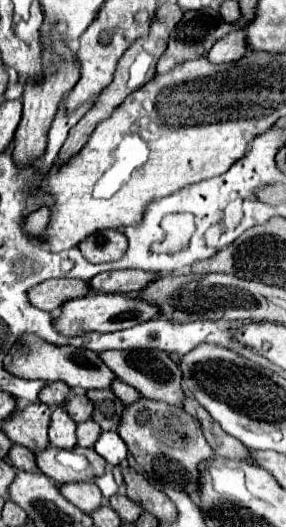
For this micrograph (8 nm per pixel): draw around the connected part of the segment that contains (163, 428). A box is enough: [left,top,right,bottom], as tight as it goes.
[119,398,213,496]

